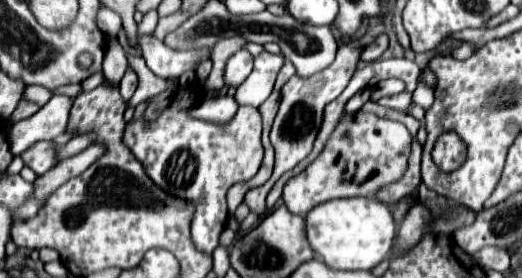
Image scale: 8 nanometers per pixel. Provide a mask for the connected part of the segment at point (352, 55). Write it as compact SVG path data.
M377 24L373 26L363 38L359 40L353 40L349 44L343 44L339 46L337 50L337 56L333 60L331 66L327 66L325 70L321 70L319 74L313 74L311 78L299 78L297 74L293 78L289 78L285 82L285 86L281 88L281 106L279 106L279 112L275 116L275 122L273 122L273 128L271 128L271 144L275 148L275 170L273 170L273 176L259 188L253 188L245 194L245 204L249 206L251 212L255 212L257 216L263 216L267 212L267 206L265 206L265 198L269 194L269 190L273 188L273 184L287 172L287 170L293 170L303 158L309 156L311 152L311 146L319 134L319 126L323 122L323 110L329 102L333 102L347 86L349 78L353 76L353 72L357 70L357 62L359 62L359 54L361 54L361 48L371 42L377 34L383 32L383 24Z

